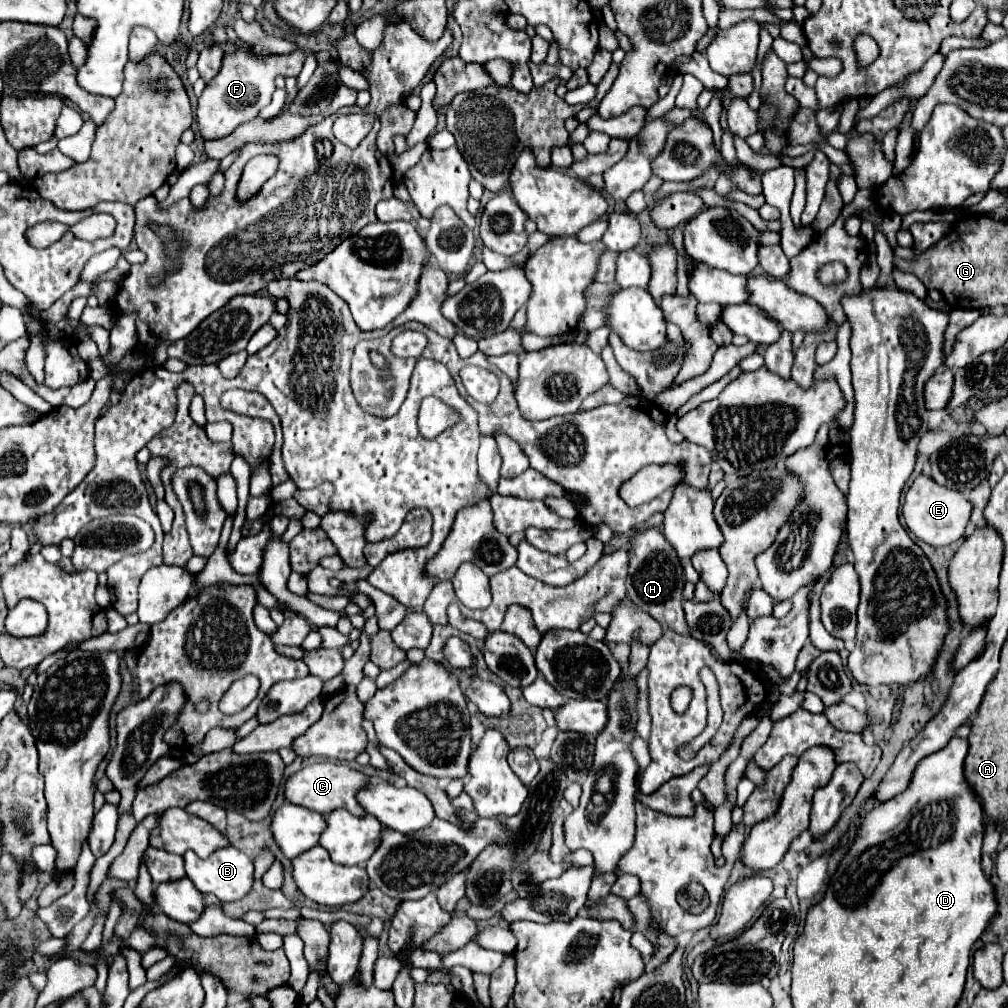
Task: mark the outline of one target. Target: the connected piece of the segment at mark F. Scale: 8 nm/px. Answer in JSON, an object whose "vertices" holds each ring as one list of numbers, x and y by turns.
{"vertices":[[240,41,240,45,236,49,230,49,226,51,224,55,224,61,222,61,222,67,220,67,220,73,206,85,204,93,200,95,198,99,198,111,196,111,196,119,198,119,198,129,200,129,200,135,204,139,222,139,226,135,230,135,240,123,246,123,246,121,252,121,258,117,258,113,270,105,272,101,272,93,276,89,274,85,274,79,278,75,282,77,298,77,300,71,302,71,302,65,306,61,306,53,302,49,296,49,292,53,286,53,286,55,260,55,252,49,252,45]]}

